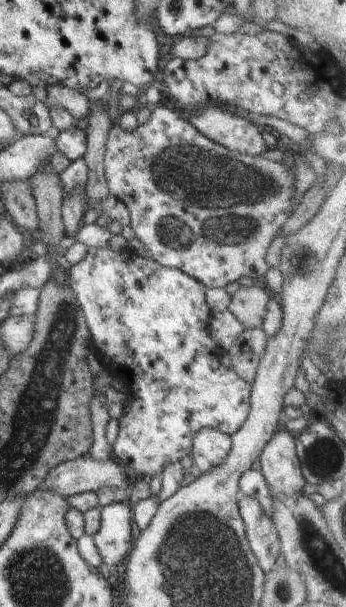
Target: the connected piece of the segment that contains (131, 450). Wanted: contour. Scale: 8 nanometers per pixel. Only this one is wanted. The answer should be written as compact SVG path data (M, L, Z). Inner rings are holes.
M109 247L102 249L90 248L88 253L84 256L84 260L78 262L75 266L67 272L67 284L69 288L74 292L76 301L79 305L79 310L82 310L82 315L91 335L91 346L94 352L99 355L99 362L108 373L123 381L126 385L125 394L128 396L126 405L128 405L128 412L124 412L118 424L118 438L116 442L111 446L112 459L122 464L121 468L129 479L133 478L143 479L149 482L149 480L159 477L163 472L163 469L169 463L176 463L181 461L186 456L191 457L193 452L193 439L200 433L200 430L206 428L216 428L223 434L232 437L240 428L244 425L246 418L249 414L251 404L251 384L245 382L238 374L235 374L231 368L226 368L220 364L222 352L218 347L218 344L209 336L209 321L211 309L207 306L205 300L206 286L197 282L194 278L187 276L185 273L172 269L171 267L164 267L153 259L147 259L141 257L136 252L131 250L125 251L112 251Z

